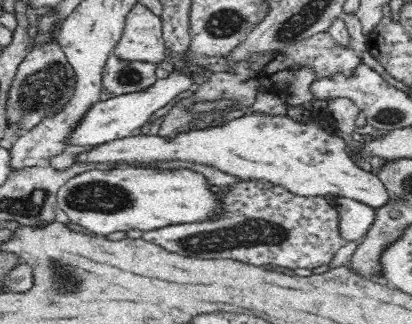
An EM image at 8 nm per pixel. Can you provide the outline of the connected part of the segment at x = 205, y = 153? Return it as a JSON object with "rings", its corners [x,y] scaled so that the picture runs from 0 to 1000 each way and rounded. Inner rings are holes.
{"rings":[[[791,343],[760,346],[755,370],[723,373],[704,358],[653,355],[641,346],[617,346],[604,355],[563,367],[536,389],[461,401],[427,414],[422,429],[367,414],[337,414],[330,420],[279,429],[277,435],[226,451],[223,460],[189,472],[182,488],[187,503],[255,503],[257,509],[286,509],[286,503],[383,503],[383,497],[456,497],[507,509],[563,543],[583,546],[583,556],[619,556],[653,562],[682,574],[689,586],[733,605],[765,608],[767,602],[801,602],[845,608],[883,627],[908,645],[937,636],[947,627],[942,586],[917,543],[900,531],[879,528],[852,491],[840,466],[840,444],[830,423],[811,414],[816,404],[808,367],[796,361]]]}

